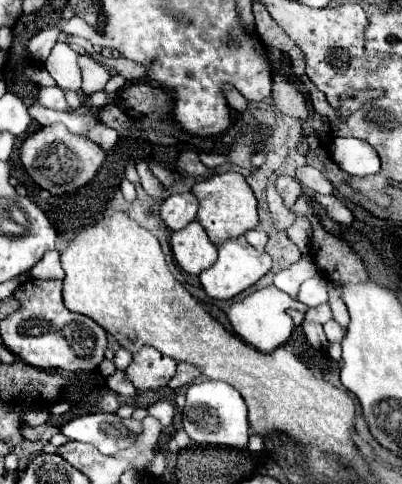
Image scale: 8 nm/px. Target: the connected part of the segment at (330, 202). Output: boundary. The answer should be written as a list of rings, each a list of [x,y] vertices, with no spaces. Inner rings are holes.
[[[316,193],[314,199],[326,209],[326,213],[328,213],[330,219],[334,219],[334,221],[338,221],[342,225],[350,225],[354,221],[350,209],[338,197],[334,197],[334,195],[318,195]]]

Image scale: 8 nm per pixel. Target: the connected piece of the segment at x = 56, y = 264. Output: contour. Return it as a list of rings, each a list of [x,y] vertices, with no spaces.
[[[48,251],[40,263],[30,271],[34,279],[64,279],[64,271],[60,265],[60,251]]]

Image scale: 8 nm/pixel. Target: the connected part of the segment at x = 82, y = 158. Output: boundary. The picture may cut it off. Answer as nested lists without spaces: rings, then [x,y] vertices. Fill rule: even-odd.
[[[52,125],[48,129],[42,129],[40,133],[32,135],[32,141],[24,141],[20,147],[20,161],[28,175],[46,191],[54,195],[74,193],[76,189],[84,187],[92,181],[98,167],[102,165],[106,153],[92,141],[80,137],[80,135],[68,133],[64,125]],[[56,145],[64,145],[66,149],[52,149]]]

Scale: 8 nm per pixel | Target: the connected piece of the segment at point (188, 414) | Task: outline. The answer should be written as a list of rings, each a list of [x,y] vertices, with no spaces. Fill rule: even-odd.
[[[202,381],[190,385],[186,391],[186,407],[182,411],[184,419],[184,431],[188,437],[196,443],[210,443],[210,445],[224,445],[234,449],[246,449],[248,447],[248,411],[242,395],[222,383],[222,381]]]

